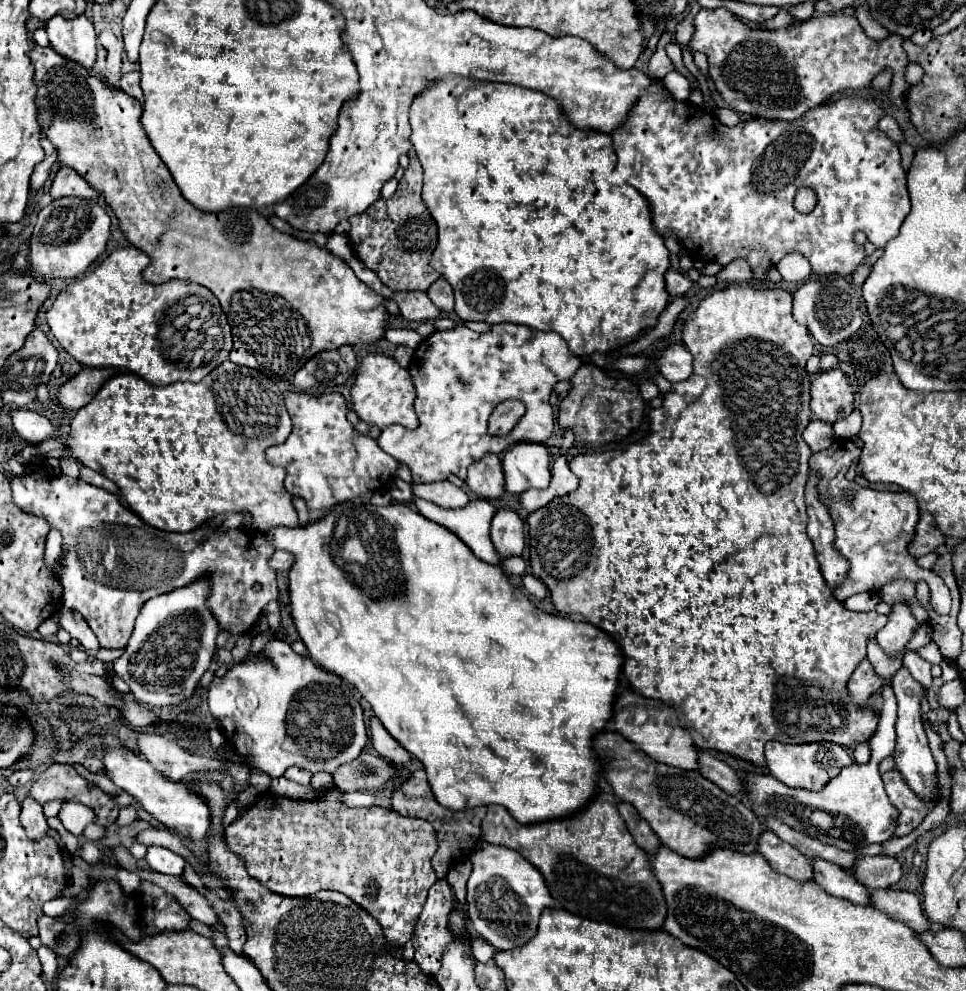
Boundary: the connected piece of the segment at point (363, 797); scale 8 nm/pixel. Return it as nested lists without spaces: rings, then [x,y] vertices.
[[[345,793],[349,807],[371,807],[371,793]]]

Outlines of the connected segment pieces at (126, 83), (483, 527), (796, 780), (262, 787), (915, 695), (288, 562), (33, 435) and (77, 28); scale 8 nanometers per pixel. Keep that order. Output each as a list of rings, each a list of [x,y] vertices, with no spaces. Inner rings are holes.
[[[129,71],[129,73],[121,75],[119,87],[121,87],[125,93],[133,95],[135,99],[143,101],[143,91],[141,91],[141,87],[139,87],[139,71]]]
[[[417,499],[417,511],[453,531],[479,559],[491,565],[499,565],[499,553],[487,553],[489,523],[496,509],[484,499],[471,501],[463,509],[443,509],[425,499]]]
[[[771,741],[765,747],[765,757],[767,757],[767,767],[769,773],[785,783],[787,787],[801,787],[809,791],[819,791],[823,785],[839,775],[839,771],[847,765],[853,763],[853,757],[843,745],[837,743],[805,743],[805,745],[787,745],[779,741]]]
[[[251,769],[251,779],[249,779],[249,783],[251,783],[257,791],[267,791],[269,785],[271,785],[271,777],[263,775],[263,771]]]
[[[901,667],[893,677],[893,691],[897,695],[899,711],[897,711],[897,749],[895,749],[895,767],[901,769],[903,779],[909,783],[909,787],[921,795],[931,797],[931,789],[935,787],[935,761],[925,737],[923,729],[923,717],[921,717],[921,699],[925,695],[925,687],[911,677],[911,673]]]
[[[275,551],[269,563],[271,563],[271,569],[275,569],[277,573],[287,573],[289,567],[293,565],[293,557],[287,551]]]
[[[13,409],[11,419],[13,419],[13,427],[15,427],[17,435],[27,445],[37,445],[45,439],[59,439],[59,435],[55,431],[55,425],[47,417],[35,413],[35,411]]]
[[[63,15],[51,17],[47,21],[47,35],[57,53],[79,61],[87,69],[93,67],[97,55],[97,33],[85,15],[75,19],[65,19]]]

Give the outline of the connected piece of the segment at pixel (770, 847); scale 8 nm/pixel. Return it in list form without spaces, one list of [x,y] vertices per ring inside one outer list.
[[[763,831],[757,853],[761,853],[771,863],[771,867],[783,875],[789,875],[797,881],[807,881],[813,877],[813,867],[805,855],[799,855],[795,847],[783,843],[783,839],[777,839],[773,831]]]

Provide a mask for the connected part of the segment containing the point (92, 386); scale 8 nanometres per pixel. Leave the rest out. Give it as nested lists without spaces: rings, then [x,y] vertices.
[[[83,367],[77,375],[69,377],[63,387],[59,387],[57,391],[57,399],[59,405],[67,411],[67,413],[75,413],[79,407],[87,405],[93,395],[99,391],[99,387],[111,377],[119,373],[119,369],[111,369],[111,367]]]

